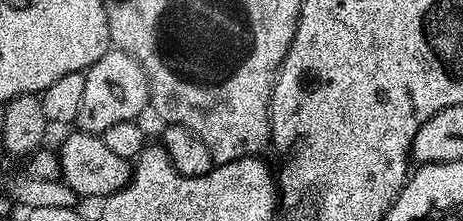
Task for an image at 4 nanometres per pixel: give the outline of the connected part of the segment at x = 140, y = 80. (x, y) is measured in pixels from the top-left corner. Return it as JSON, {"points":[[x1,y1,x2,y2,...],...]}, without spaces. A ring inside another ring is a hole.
{"points":[[113,48,98,63,91,65,84,73,86,87,82,90,82,108,74,122,75,128,82,133,102,135,106,127,114,127,114,123,137,120,143,109,149,108,148,80,142,67,130,54]]}

